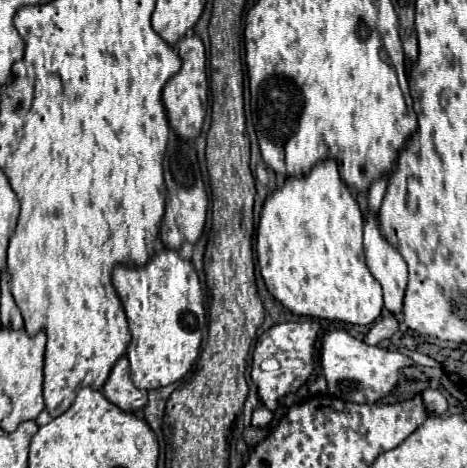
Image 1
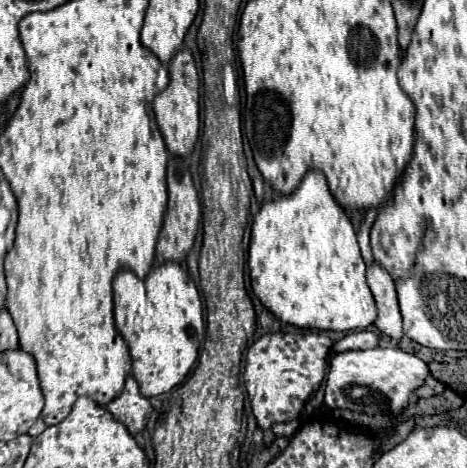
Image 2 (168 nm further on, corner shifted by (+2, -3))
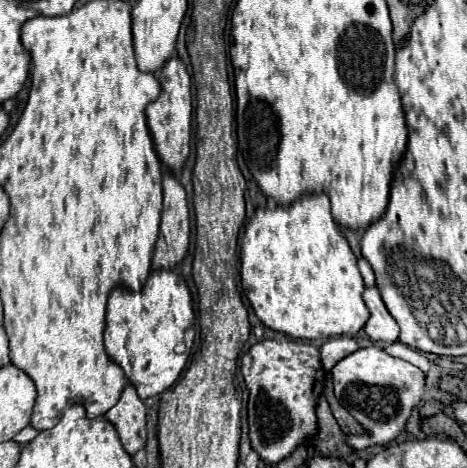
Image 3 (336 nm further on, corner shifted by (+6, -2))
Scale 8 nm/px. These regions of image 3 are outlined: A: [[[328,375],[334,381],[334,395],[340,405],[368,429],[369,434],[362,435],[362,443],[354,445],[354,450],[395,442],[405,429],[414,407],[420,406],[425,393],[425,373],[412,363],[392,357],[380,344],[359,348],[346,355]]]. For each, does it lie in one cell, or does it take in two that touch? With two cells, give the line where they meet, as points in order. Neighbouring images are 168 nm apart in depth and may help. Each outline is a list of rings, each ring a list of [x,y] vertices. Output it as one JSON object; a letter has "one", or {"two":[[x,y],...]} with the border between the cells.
{"A":"one"}

